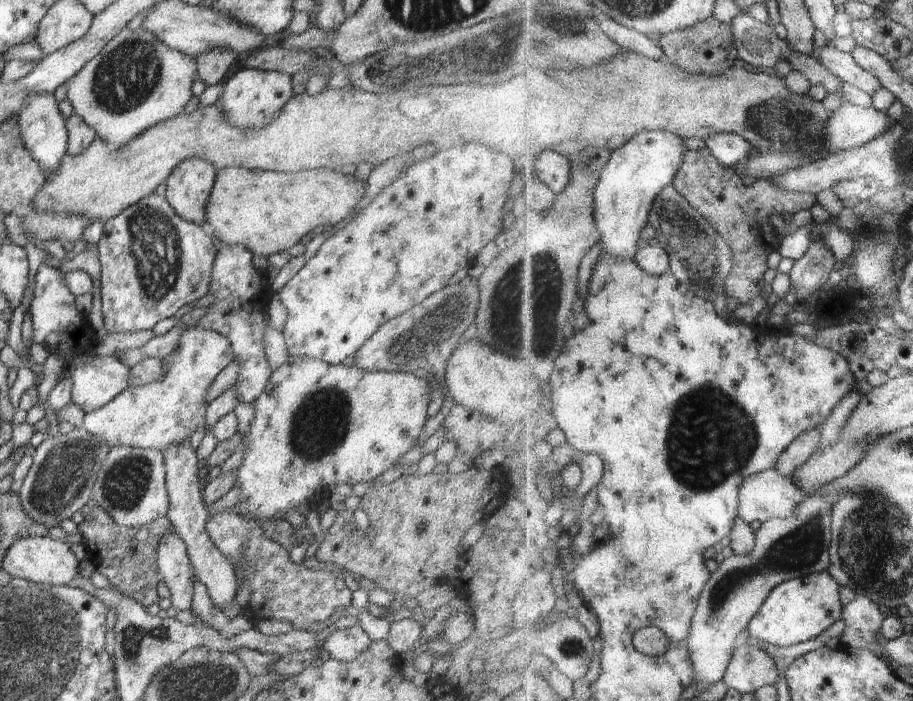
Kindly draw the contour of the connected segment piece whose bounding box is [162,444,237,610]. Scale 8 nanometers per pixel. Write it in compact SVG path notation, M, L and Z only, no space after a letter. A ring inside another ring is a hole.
M179 444L168 447L162 454L167 472L165 485L169 498L166 518L172 523L175 533L184 541L195 576L204 583L212 602L221 610L228 608L234 602L237 588L234 566L224 553L218 550L205 529L209 507L206 506L203 491L200 491L198 485L197 452L190 444Z

